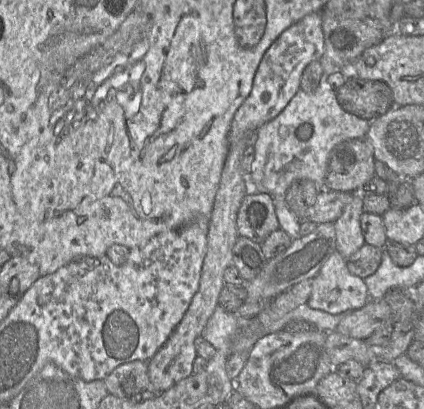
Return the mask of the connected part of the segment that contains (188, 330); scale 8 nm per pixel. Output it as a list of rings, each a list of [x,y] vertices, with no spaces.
[[[247,136],[229,145],[228,156],[209,219],[207,253],[202,266],[198,290],[171,336],[155,356],[148,361],[149,379],[158,393],[163,393],[180,380],[193,374],[193,362],[197,357],[195,340],[201,337],[208,320],[217,308],[220,292],[225,285],[224,272],[232,266],[233,247],[239,237],[237,214],[244,197],[250,193],[250,174],[249,176],[244,174],[241,168],[241,159],[248,145],[252,145],[252,138],[253,136]]]

